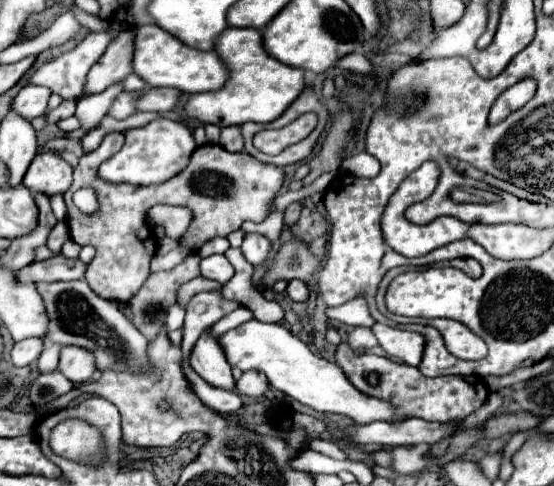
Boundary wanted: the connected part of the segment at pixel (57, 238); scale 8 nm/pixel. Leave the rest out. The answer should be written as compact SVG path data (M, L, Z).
M59 221L59 223L53 227L53 231L51 231L49 239L47 239L47 247L49 247L51 251L55 251L55 255L57 255L57 253L61 251L61 245L63 245L67 239L69 239L69 227L67 227L65 221Z

